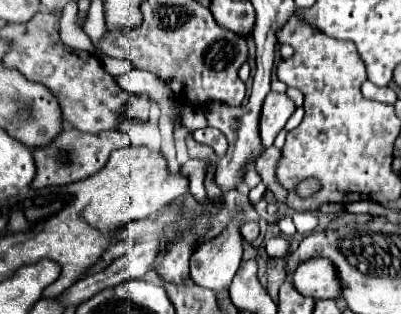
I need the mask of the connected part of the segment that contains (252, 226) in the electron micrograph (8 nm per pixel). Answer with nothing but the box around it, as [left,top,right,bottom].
[241,221,259,243]

